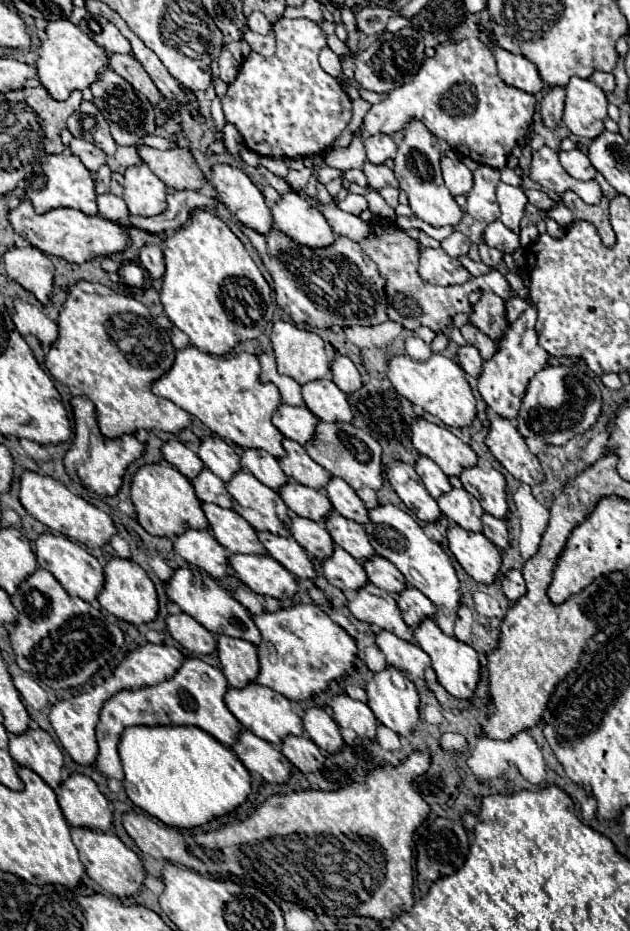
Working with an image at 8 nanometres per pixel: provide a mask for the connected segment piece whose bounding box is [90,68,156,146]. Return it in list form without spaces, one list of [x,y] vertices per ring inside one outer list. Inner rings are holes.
[[[104,68],[98,74],[98,80],[90,86],[92,94],[94,94],[94,104],[98,106],[98,110],[102,112],[102,116],[106,118],[106,122],[110,124],[110,132],[112,138],[116,140],[116,144],[120,146],[134,146],[140,138],[154,134],[154,108],[152,104],[148,104],[148,100],[144,96],[136,96],[134,88],[130,82],[126,82],[124,78],[120,78],[114,70]]]

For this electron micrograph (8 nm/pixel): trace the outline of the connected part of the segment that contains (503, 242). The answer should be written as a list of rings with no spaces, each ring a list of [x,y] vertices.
[[[500,220],[488,224],[484,228],[484,234],[482,234],[482,240],[492,246],[492,248],[498,248],[500,252],[514,252],[518,248],[518,234],[510,232]]]

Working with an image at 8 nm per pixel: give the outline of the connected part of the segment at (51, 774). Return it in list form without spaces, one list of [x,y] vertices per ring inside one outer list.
[[[28,728],[24,734],[10,734],[10,740],[8,740],[8,752],[12,756],[14,762],[18,762],[20,766],[26,766],[30,770],[34,770],[50,788],[58,790],[60,782],[62,782],[62,752],[60,748],[56,746],[56,742],[52,740],[52,736],[42,730],[42,728]]]

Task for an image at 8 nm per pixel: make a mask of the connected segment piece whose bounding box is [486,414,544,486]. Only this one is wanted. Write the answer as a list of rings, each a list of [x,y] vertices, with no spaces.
[[[490,416],[490,426],[486,434],[486,446],[490,454],[520,482],[538,484],[544,480],[542,466],[538,458],[528,450],[524,438],[518,434],[516,426],[500,416]]]

